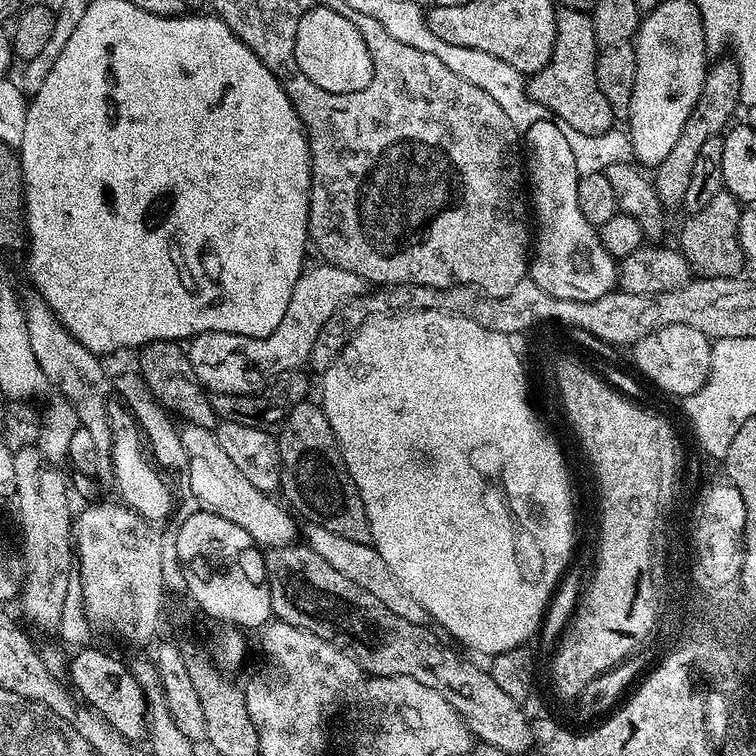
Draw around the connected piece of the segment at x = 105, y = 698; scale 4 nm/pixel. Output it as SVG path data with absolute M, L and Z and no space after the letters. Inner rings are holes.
M81 647L77 651L80 653L73 660L71 657L67 665L66 676L75 695L92 711L97 712L125 740L143 741L148 734L148 703L144 697L144 688L138 686L127 663L123 664L118 657L92 647Z

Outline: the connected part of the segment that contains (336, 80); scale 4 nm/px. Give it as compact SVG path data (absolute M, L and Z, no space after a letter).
M314 7L298 22L295 62L302 74L327 93L357 93L373 80L373 59L358 28L338 11Z

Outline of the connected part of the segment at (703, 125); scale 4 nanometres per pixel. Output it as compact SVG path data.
M735 59L720 60L709 63L704 73L702 82L702 94L690 110L690 118L686 118L686 126L682 126L682 134L678 134L678 142L670 149L670 154L662 158L662 162L655 165L654 183L656 193L661 205L665 209L677 208L683 205L686 198L686 189L690 186L690 178L694 178L694 162L698 158L698 153L702 151L702 145L710 142L710 138L721 135L729 127L732 115L740 104L740 71Z

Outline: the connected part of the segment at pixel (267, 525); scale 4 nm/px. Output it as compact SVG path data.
M185 423L183 427L179 429L179 434L188 455L186 475L188 484L192 487L197 502L200 503L197 505L203 511L213 512L226 522L240 526L246 534L250 534L255 544L265 549L281 548L293 543L298 536L295 524L297 521L293 513L279 499L272 500L276 498L258 490L258 486L254 486L238 471L238 466L234 466L234 462L230 462L230 458L222 451L222 446L218 446L213 429L190 423Z

